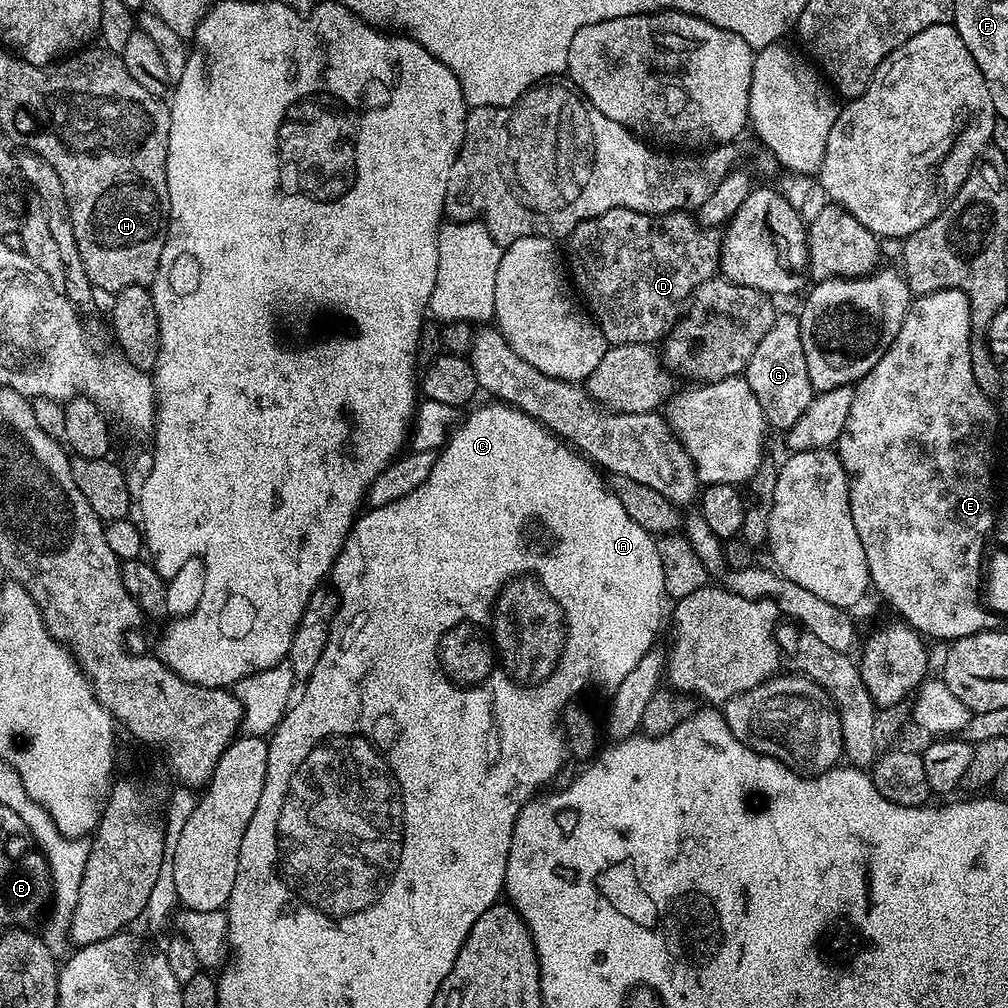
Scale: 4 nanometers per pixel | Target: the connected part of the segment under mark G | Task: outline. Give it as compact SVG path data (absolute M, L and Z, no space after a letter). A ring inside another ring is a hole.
M777 315L776 321L772 323L772 329L768 331L766 338L762 338L758 350L750 358L746 379L750 390L754 390L762 406L764 419L773 429L791 430L798 422L798 418L806 414L814 389L810 382L810 370L806 370L806 354L802 346L800 321L795 315Z

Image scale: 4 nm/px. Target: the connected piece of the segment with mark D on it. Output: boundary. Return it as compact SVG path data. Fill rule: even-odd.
M615 208L578 225L566 238L566 268L583 303L602 330L605 341L609 345L652 346L656 339L657 343L667 336L680 319L682 309L689 303L696 287L713 279L721 271L721 237L715 235L717 233L713 229L701 225L699 219L687 211L652 216L649 212Z

